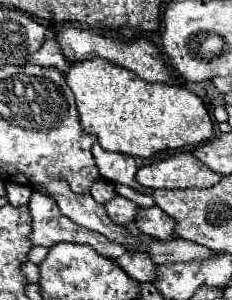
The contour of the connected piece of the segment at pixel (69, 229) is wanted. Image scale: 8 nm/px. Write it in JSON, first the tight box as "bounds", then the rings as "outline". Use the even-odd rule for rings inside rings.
{"bounds":[28,191,122,259],"outline":[[[34,191],[28,207],[30,207],[30,215],[32,215],[32,233],[30,233],[32,245],[52,247],[56,243],[68,241],[68,243],[90,245],[100,255],[110,257],[110,259],[116,259],[122,255],[122,245],[114,243],[114,241],[112,241],[112,251],[104,251],[110,245],[108,237],[94,233],[86,227],[80,227],[72,219],[64,217],[52,197],[46,197],[44,193]]]}

